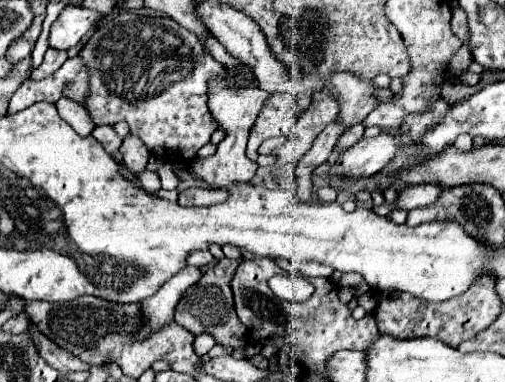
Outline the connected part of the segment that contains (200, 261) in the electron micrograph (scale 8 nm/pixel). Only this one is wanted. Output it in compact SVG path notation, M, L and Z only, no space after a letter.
M198 251L198 253L192 253L192 255L188 257L188 263L190 263L192 267L200 267L200 269L204 269L206 265L210 265L212 261L214 261L214 257L212 257L210 251Z

